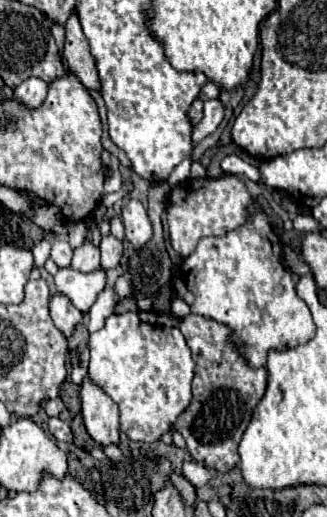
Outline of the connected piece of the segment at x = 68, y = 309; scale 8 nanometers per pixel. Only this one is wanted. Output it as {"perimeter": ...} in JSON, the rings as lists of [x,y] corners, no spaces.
{"perimeter":[[[54,292],[50,296],[48,306],[54,324],[66,334],[66,338],[70,338],[76,326],[82,322],[82,312],[76,310],[76,306],[72,306],[72,302],[68,302],[68,298],[64,298],[64,294],[60,292]]]}

